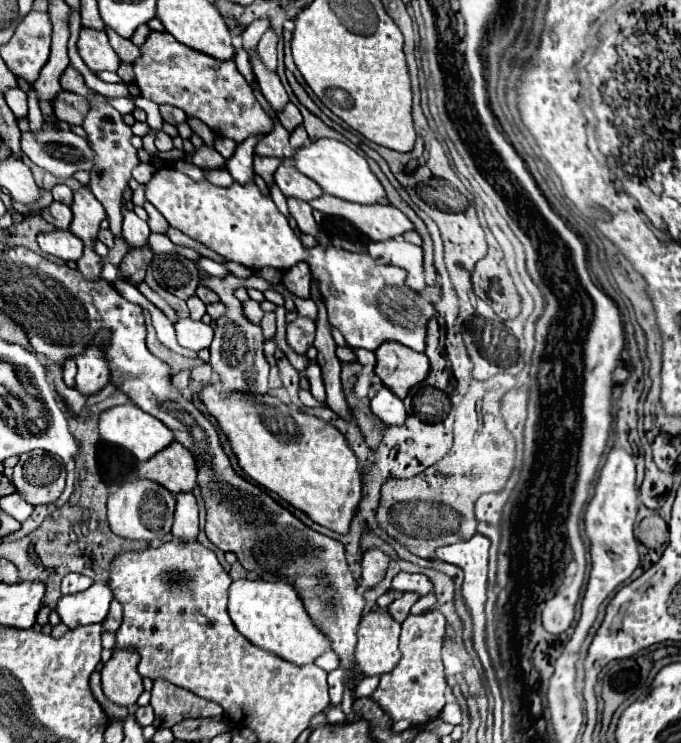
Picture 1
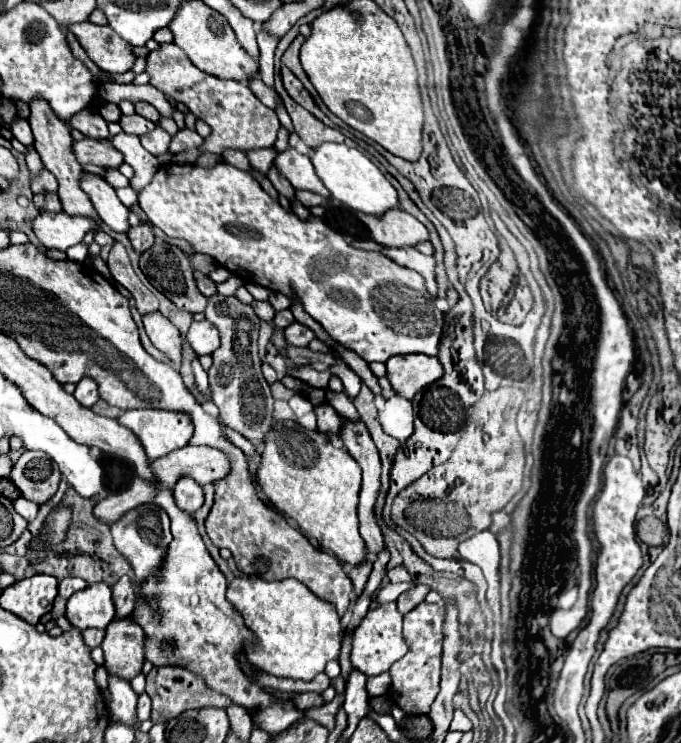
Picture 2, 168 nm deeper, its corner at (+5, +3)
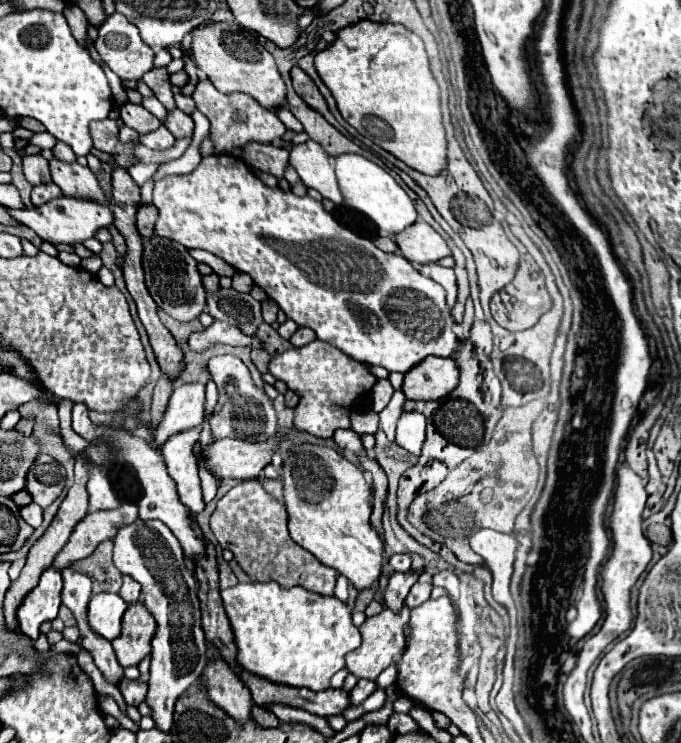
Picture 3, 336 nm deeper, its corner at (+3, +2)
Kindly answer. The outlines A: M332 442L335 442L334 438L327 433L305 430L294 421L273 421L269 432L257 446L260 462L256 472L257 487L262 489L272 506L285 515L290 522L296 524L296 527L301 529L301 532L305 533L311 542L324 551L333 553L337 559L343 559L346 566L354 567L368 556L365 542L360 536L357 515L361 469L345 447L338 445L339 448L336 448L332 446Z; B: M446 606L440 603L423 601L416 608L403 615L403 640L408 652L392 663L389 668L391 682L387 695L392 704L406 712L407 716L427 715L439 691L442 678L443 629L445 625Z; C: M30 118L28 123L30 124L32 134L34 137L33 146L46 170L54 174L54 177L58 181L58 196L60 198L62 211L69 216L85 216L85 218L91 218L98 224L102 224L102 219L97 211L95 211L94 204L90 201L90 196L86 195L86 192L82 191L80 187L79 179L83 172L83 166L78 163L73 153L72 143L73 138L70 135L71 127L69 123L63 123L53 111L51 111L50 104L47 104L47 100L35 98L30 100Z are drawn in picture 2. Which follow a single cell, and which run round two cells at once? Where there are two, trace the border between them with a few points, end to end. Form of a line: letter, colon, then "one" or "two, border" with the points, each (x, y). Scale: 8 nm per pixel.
A: one
B: one
C: one

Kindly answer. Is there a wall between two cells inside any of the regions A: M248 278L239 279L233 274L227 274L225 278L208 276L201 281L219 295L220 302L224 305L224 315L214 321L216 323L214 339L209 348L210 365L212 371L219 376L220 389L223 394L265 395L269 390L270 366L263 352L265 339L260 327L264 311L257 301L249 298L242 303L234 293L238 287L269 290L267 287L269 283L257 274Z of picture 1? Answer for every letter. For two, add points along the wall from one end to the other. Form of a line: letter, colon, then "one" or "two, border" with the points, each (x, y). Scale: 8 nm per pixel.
A: two, border (243, 303), (243, 313), (251, 321), (259, 324)

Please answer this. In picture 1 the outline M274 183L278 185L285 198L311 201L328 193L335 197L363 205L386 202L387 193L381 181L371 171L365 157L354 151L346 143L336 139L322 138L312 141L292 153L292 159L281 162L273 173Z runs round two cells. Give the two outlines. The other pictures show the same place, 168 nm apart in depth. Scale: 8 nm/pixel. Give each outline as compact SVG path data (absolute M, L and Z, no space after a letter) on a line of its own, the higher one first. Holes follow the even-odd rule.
M331 138L312 141L310 145L294 151L292 159L295 168L313 179L324 193L363 205L387 201L384 186L371 171L365 157L342 141Z
M291 158L281 162L281 165L273 173L273 177L274 183L278 185L285 198L295 198L308 202L324 195L323 189L313 179L295 168Z

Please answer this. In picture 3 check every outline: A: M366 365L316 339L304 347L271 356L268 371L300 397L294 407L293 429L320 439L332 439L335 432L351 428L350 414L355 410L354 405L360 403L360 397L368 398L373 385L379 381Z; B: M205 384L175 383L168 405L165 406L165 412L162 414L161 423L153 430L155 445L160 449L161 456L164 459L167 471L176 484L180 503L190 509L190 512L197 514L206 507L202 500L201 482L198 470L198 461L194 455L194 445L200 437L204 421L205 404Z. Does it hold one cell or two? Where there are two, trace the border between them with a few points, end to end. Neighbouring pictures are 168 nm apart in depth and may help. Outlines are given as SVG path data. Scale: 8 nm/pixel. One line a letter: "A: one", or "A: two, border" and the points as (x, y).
A: one
B: two, border (200, 425), (186, 428), (175, 435), (171, 435), (160, 448)

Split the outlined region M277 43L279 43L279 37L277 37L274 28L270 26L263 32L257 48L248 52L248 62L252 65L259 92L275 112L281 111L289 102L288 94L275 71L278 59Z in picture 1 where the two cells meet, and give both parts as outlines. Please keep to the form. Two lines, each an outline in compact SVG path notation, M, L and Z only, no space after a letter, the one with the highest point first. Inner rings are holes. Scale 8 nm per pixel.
M270 26L263 32L263 36L261 36L261 40L257 45L261 60L271 70L276 70L277 67L277 43L279 43L279 37L277 37L274 28Z
M258 48L249 50L248 62L252 65L259 92L262 93L275 112L281 111L289 102L289 98L277 72L266 67L266 64L261 60L261 56L259 56Z

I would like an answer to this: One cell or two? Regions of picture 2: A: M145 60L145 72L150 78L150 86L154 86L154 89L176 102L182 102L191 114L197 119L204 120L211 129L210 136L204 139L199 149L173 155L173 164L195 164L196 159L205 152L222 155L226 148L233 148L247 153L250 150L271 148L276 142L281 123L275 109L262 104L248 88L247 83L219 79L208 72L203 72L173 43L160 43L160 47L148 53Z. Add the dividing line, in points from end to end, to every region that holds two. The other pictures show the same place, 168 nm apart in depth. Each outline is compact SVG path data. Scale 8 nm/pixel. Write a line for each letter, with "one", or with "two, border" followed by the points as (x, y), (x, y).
A: one

